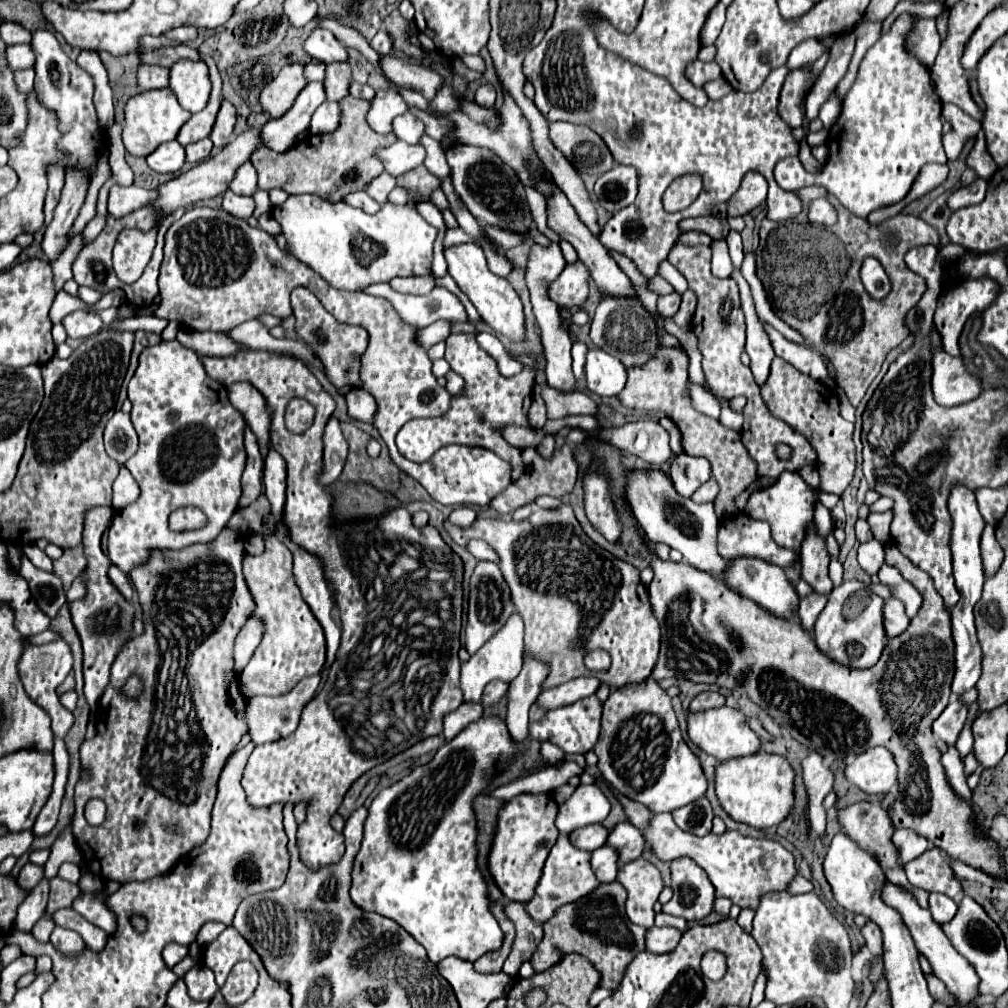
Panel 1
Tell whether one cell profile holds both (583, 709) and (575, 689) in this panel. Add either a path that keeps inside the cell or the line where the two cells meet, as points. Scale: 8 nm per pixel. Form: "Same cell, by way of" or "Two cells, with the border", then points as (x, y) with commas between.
Two cells, with the border (546, 711), (569, 706), (582, 698), (595, 695)

